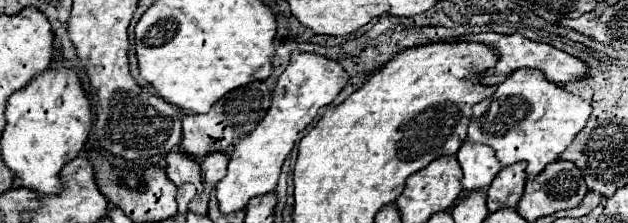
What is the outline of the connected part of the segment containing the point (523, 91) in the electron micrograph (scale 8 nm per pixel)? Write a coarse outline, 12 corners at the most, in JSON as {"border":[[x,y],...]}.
{"border":[[519,68],[473,106],[465,142],[535,178],[591,106]]}

